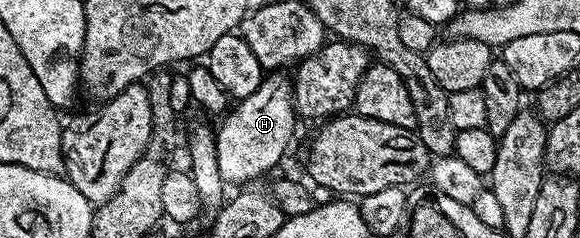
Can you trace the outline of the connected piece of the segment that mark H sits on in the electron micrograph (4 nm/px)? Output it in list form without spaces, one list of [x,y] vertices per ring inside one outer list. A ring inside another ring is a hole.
[[[282,73],[267,74],[256,93],[237,100],[235,107],[216,127],[217,165],[225,184],[244,185],[274,168],[290,145],[296,120],[291,80],[287,76],[285,79]]]

